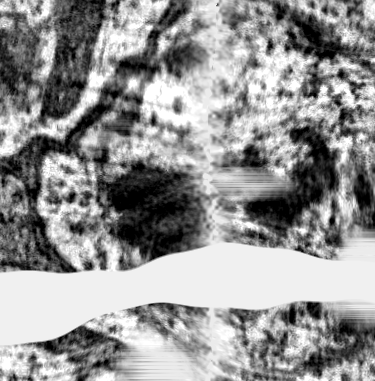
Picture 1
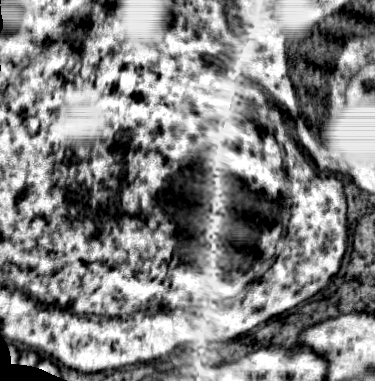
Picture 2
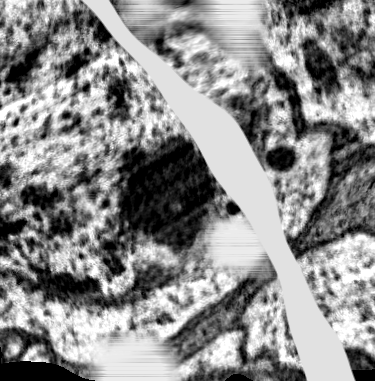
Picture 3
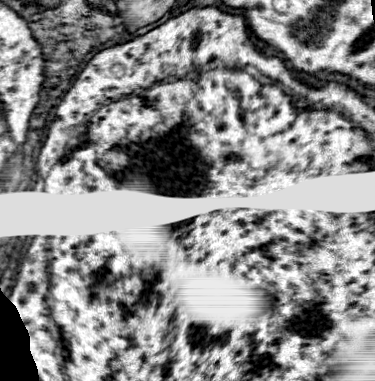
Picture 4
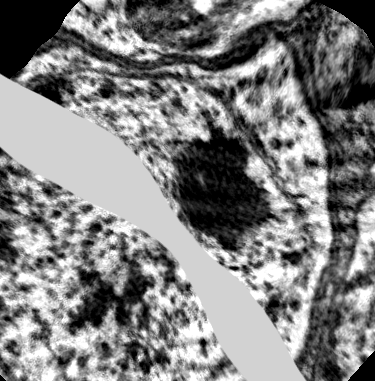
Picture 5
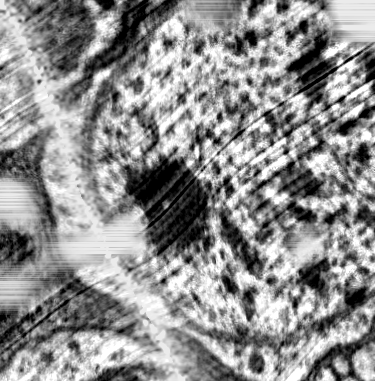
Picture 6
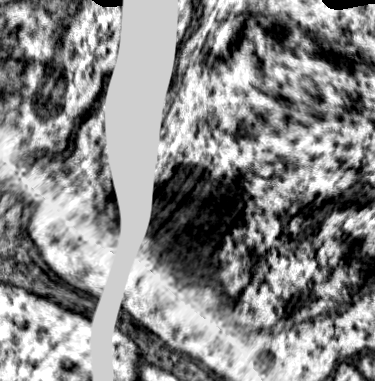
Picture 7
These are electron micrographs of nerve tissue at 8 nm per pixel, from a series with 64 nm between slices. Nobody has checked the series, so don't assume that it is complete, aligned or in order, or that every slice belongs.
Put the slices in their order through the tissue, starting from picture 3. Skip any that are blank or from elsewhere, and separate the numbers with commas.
3, 7, 1, 2, 5, 6, 4

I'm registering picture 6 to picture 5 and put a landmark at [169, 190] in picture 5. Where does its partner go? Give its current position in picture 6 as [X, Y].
[206, 173]

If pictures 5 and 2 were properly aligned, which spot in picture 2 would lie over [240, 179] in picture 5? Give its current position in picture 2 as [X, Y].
[252, 235]

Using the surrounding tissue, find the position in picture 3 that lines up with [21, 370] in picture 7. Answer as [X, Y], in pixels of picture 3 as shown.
[361, 311]

